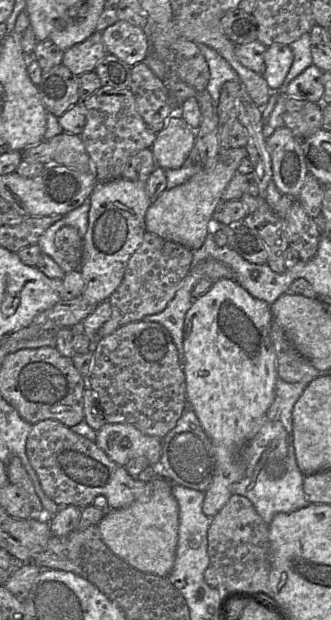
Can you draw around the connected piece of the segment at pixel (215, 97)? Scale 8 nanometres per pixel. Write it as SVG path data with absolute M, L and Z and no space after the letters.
M202 43L196 44L208 63L210 78L206 90L210 94L214 106L217 107L223 84L227 81L240 82L240 78L216 50Z

